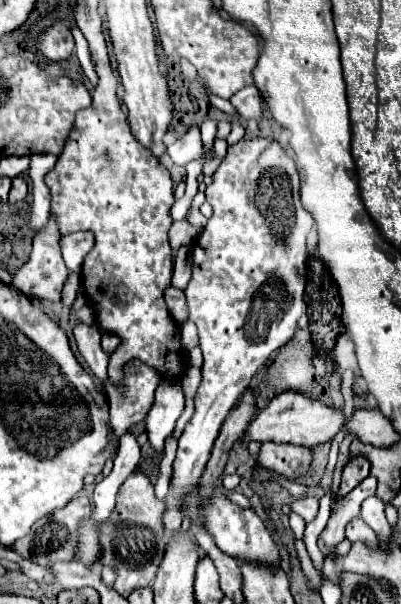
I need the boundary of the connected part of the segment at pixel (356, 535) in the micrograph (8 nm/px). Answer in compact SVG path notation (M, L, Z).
M354 518L354 520L346 526L346 538L348 538L350 542L362 540L366 546L378 548L378 540L376 540L376 536L374 536L374 530L372 530L368 524L364 524L360 518Z

